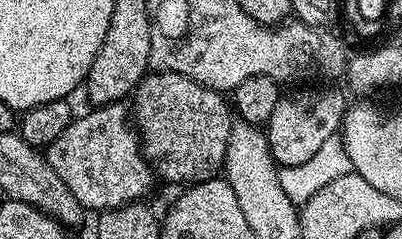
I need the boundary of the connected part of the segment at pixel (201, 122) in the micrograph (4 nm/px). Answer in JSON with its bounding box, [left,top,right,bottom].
[133,73,233,184]

